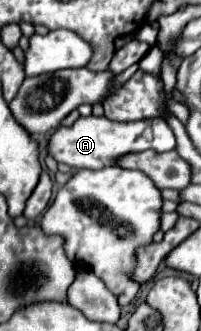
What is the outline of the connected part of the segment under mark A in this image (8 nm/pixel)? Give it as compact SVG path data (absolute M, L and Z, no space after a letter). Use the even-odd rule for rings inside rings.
M88 116L78 118L72 126L60 126L54 130L54 134L48 138L46 152L56 162L64 162L72 168L90 168L100 170L106 166L114 166L118 156L130 154L130 152L142 152L142 150L156 150L156 152L168 152L176 148L176 138L170 126L160 120L140 120L140 122L112 122L106 116Z

